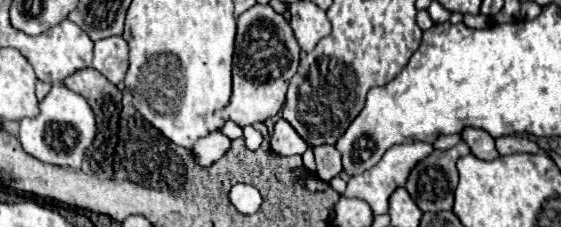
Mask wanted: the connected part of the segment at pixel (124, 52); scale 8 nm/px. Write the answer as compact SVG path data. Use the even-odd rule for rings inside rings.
M110 36L94 44L92 66L112 84L120 84L128 70L128 44L122 36Z

